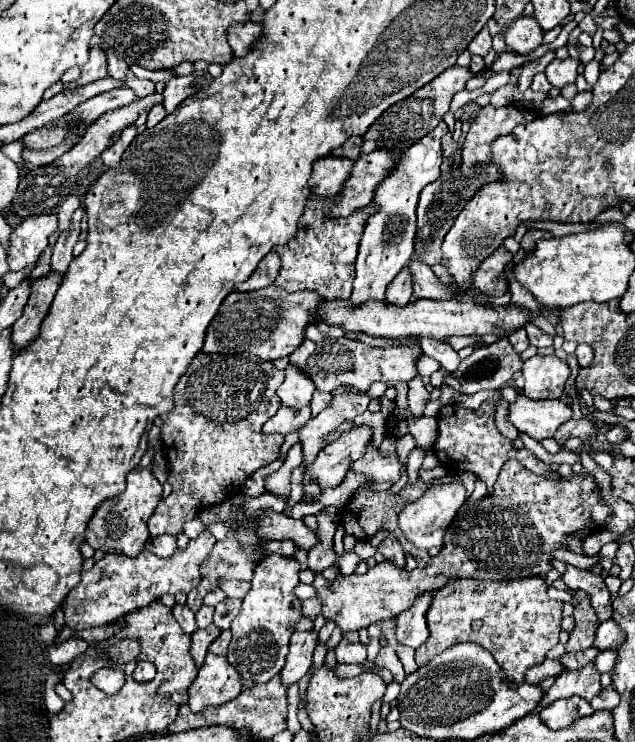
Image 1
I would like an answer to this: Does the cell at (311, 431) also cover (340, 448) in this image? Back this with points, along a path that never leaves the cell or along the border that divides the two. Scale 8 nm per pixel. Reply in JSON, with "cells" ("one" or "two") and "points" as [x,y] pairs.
{"cells":"two","points":[[322,490],[318,480],[308,474],[308,468],[311,467],[319,453],[328,445]]}

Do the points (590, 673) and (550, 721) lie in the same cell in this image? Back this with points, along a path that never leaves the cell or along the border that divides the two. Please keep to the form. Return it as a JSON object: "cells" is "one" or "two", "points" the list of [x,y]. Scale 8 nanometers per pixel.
{"cells":"two","points":[[539,714],[548,704],[553,703],[553,701],[558,701],[559,699],[566,699],[569,697],[579,696],[580,698],[589,701]]}

